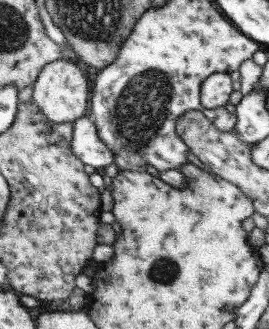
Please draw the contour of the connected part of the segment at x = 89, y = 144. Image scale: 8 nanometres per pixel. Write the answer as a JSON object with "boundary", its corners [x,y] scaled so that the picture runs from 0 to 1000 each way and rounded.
{"boundary":[[[327,353],[271,368],[268,459],[361,520],[428,495],[424,462],[375,426],[353,374]]]}

